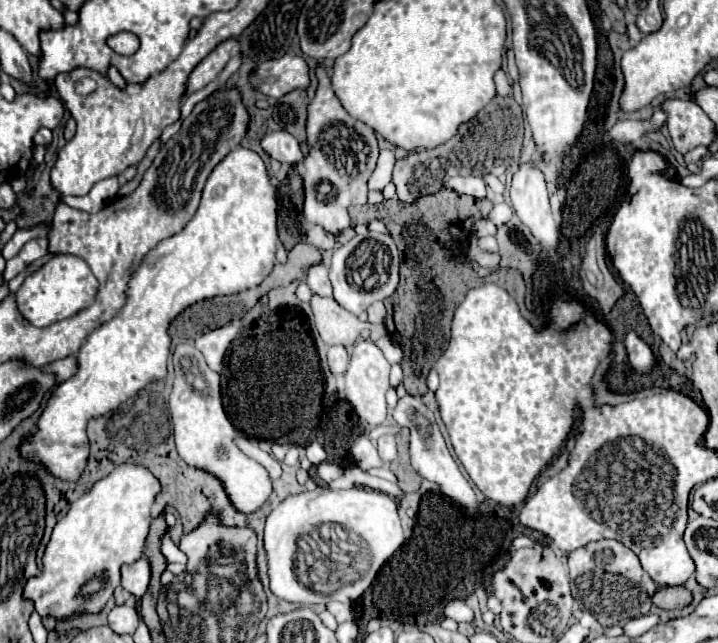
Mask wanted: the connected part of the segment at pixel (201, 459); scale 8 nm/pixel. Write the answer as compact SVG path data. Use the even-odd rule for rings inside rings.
M178 343L174 347L172 357L176 367L176 379L170 393L168 409L174 423L174 437L180 457L188 465L206 469L212 475L216 475L226 487L226 493L238 511L248 515L260 509L272 493L272 483L266 469L260 463L246 457L234 445L234 437L238 433L222 407L220 375L206 365L202 353L192 343Z

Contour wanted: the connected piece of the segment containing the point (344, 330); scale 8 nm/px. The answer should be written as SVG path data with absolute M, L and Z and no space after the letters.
M318 293L312 295L310 307L316 319L316 329L326 345L354 345L364 329L364 323L352 315L350 311L342 309L332 297L322 297Z

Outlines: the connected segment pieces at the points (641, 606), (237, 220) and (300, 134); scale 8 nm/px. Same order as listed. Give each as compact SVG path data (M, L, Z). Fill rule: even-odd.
M616 539L592 541L568 555L568 567L574 599L590 609L598 623L602 623L604 627L626 623L650 611L656 585L642 569L636 553L630 551L624 543Z
M236 147L212 169L202 193L200 207L188 225L178 235L158 243L158 247L146 255L140 269L128 283L128 301L124 309L88 335L86 343L76 353L76 375L54 387L38 417L36 431L22 437L18 445L20 457L40 463L52 477L60 481L78 481L88 463L88 421L118 409L124 401L142 391L150 381L166 379L166 361L170 353L170 335L166 329L170 321L188 305L206 297L240 293L260 285L274 267L276 247L276 189L270 185L264 161L254 151Z
M296 89L286 93L284 97L280 97L274 105L272 105L272 119L286 129L288 133L292 133L300 147L302 153L308 153L306 147L306 131L304 131L304 123L306 123L306 105L308 105L308 95L304 89Z

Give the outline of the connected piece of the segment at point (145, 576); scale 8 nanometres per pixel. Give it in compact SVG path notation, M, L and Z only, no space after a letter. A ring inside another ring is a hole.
M140 557L138 561L134 561L132 565L122 565L120 571L120 585L132 593L134 597L142 597L148 589L148 581L150 581L150 565L144 557Z

